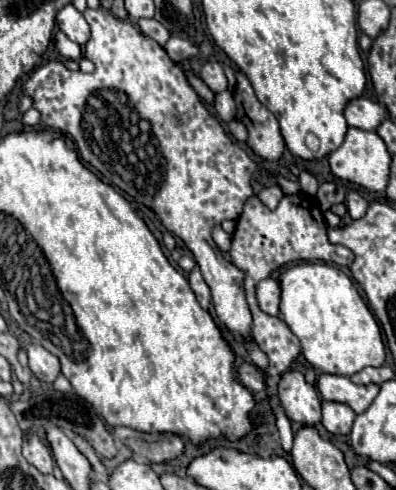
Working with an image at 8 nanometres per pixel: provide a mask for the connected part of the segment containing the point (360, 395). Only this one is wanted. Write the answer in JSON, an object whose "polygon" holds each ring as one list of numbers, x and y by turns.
{"polygon":[[320,374,316,380,316,388,326,402,342,402,348,404,356,414,362,414,364,408,372,404,372,400,378,394,376,384,358,386,346,376,334,376,334,374]]}

